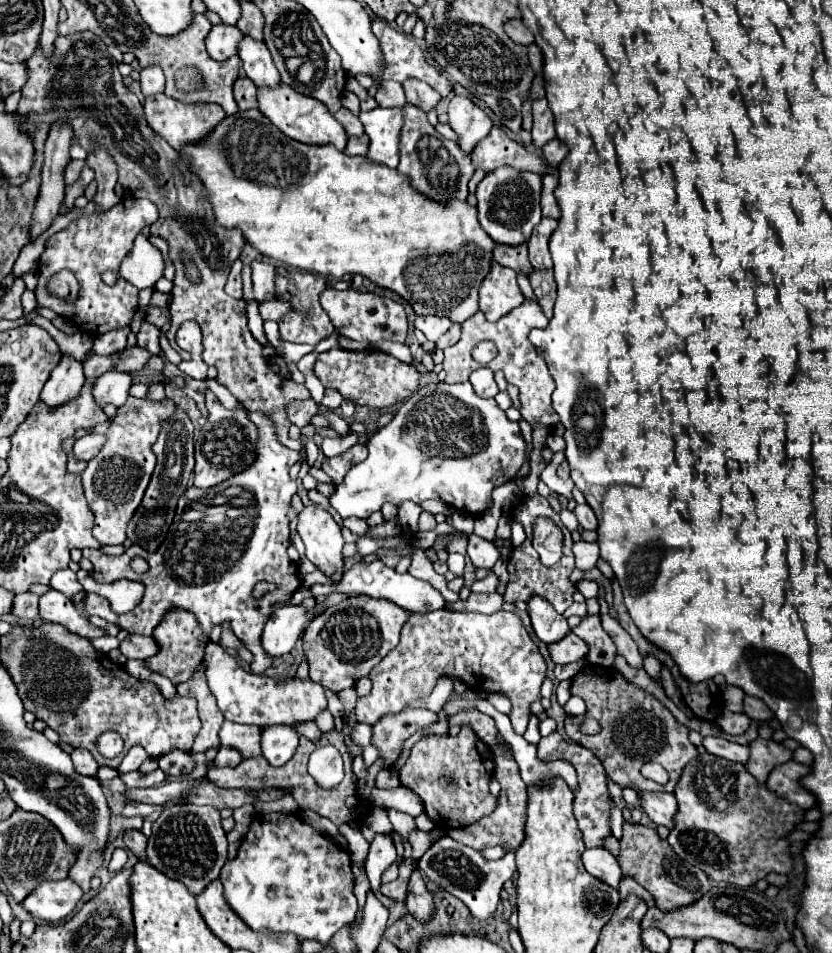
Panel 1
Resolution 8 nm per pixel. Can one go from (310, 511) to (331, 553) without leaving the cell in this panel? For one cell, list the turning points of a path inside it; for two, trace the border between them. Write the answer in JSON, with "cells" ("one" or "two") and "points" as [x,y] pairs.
{"cells":"one","points":[[315,532]]}

